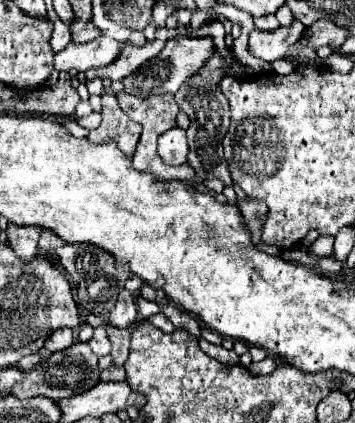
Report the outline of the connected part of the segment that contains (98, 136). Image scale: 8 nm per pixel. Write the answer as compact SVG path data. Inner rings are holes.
M101 96L101 98L103 98L103 110L101 110L103 122L97 130L91 130L89 140L95 144L113 140L113 142L117 142L121 152L131 156L139 142L141 126L137 122L129 120L125 116L125 112L121 112L121 108L113 96Z

